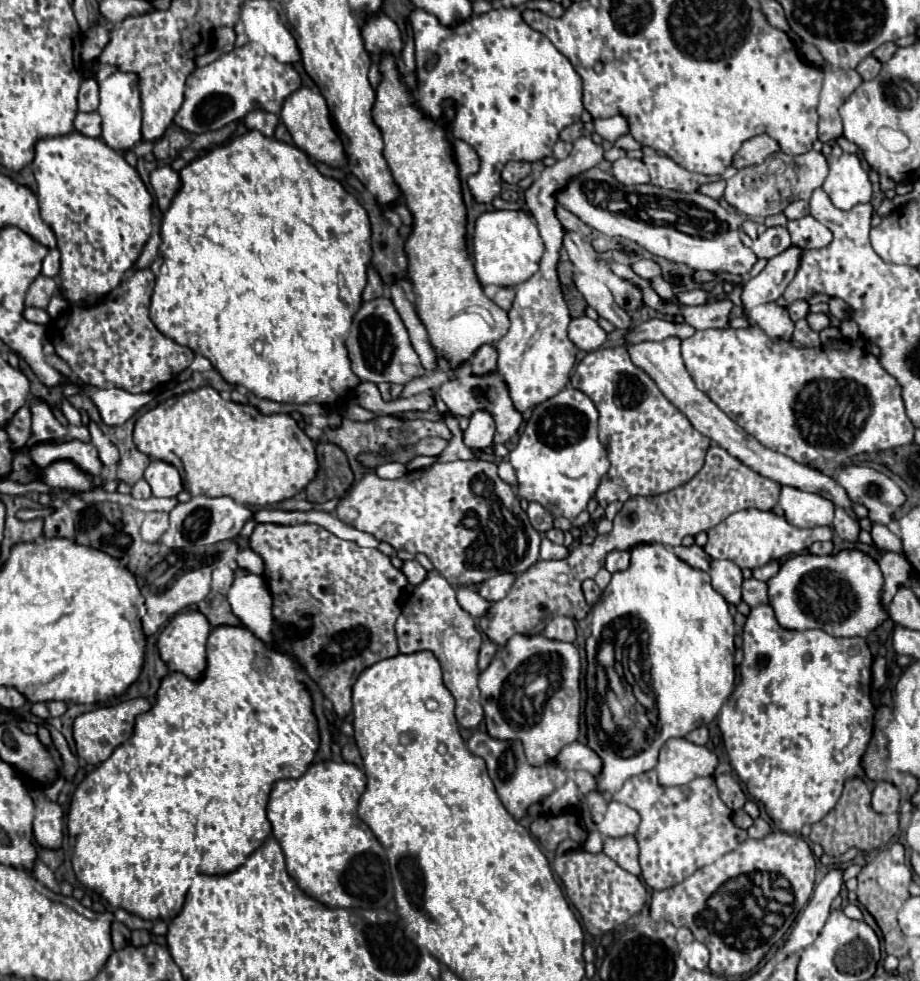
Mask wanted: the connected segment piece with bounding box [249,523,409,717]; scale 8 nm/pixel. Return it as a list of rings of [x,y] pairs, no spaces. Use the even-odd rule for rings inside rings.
[[[259,523],[249,537],[249,547],[263,559],[263,575],[273,597],[275,621],[279,625],[293,623],[301,629],[313,627],[311,635],[299,637],[291,643],[291,653],[299,659],[307,675],[321,687],[325,697],[333,701],[335,713],[339,717],[347,717],[351,711],[351,687],[359,673],[371,663],[399,653],[395,621],[401,613],[401,607],[397,601],[401,591],[409,585],[407,577],[403,571],[393,567],[391,559],[379,549],[363,549],[353,541],[335,537],[319,525]],[[303,615],[311,615],[311,621],[307,621]]]

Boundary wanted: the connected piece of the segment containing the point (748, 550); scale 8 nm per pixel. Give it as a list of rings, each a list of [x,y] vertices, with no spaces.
[[[743,509],[733,515],[729,515],[725,521],[721,521],[717,527],[707,531],[709,541],[703,547],[705,553],[711,559],[729,559],[741,569],[755,569],[771,559],[785,559],[791,555],[797,555],[805,551],[815,541],[829,541],[833,537],[833,531],[825,527],[813,527],[813,529],[799,529],[791,525],[785,517],[779,517],[773,511],[761,511],[761,509]]]

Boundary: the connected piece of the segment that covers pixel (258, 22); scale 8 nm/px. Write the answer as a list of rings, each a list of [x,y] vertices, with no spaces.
[[[245,7],[241,13],[241,23],[249,41],[263,45],[281,63],[299,61],[299,49],[293,35],[281,23],[275,9]]]

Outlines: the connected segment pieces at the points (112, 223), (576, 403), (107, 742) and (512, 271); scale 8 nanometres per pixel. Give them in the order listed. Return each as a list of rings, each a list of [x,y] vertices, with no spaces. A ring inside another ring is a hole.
[[[71,131],[61,137],[39,139],[35,145],[35,159],[31,163],[37,181],[37,199],[43,221],[53,229],[57,237],[57,249],[61,251],[61,287],[63,295],[71,303],[99,303],[109,291],[113,291],[127,269],[131,269],[149,239],[151,233],[151,205],[153,197],[141,181],[135,167],[131,167],[121,153],[111,149],[101,139],[87,137],[79,131]]]
[[[567,387],[537,405],[525,425],[517,447],[509,453],[519,481],[519,497],[541,503],[555,517],[575,519],[587,509],[601,477],[609,471],[607,451],[597,437],[599,413],[579,389]]]
[[[137,697],[137,699],[131,699],[131,701],[123,701],[123,703],[117,703],[117,705],[111,705],[111,707],[99,707],[95,711],[79,715],[73,723],[73,739],[75,739],[75,745],[77,745],[77,755],[91,765],[99,765],[101,761],[105,761],[113,753],[113,749],[117,745],[121,745],[123,741],[127,741],[131,737],[135,717],[139,713],[149,711],[149,709],[151,709],[149,701],[143,699],[143,697]]]
[[[485,211],[479,215],[473,233],[473,259],[475,273],[481,285],[499,285],[499,287],[515,287],[517,283],[527,281],[537,273],[541,255],[545,251],[543,239],[537,231],[535,221],[525,211]]]

